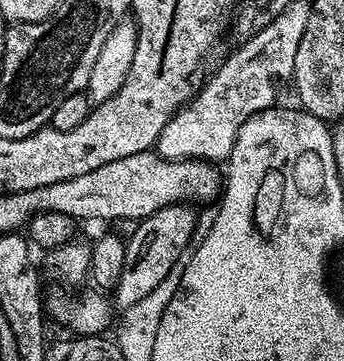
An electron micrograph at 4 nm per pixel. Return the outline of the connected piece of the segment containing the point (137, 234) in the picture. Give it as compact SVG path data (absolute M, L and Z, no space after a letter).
M172 203L152 213L152 217L141 220L135 226L138 228L131 233L130 239L128 235L125 240L124 267L118 275L118 283L112 292L112 298L119 303L119 308L125 309L136 305L136 301L148 297L148 293L152 293L152 289L156 289L156 285L160 285L160 281L168 277L170 270L183 258L184 252L195 238L195 222L196 211L193 206L185 203Z

